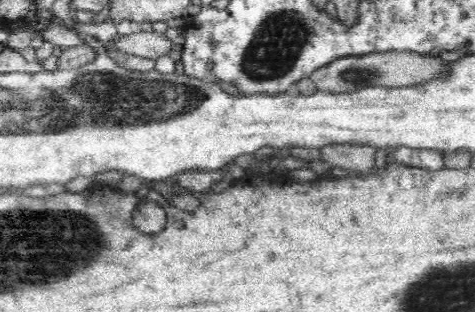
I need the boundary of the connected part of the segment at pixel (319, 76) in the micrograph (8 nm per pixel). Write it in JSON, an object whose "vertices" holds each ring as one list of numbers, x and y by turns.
{"vertices":[[380,51,372,54,347,56,336,59,328,66,308,75,322,94,348,94,354,91,379,87,385,90,427,85,433,81,444,81,452,77,455,61,445,61,438,52,426,52,423,56,415,56,412,51]]}

